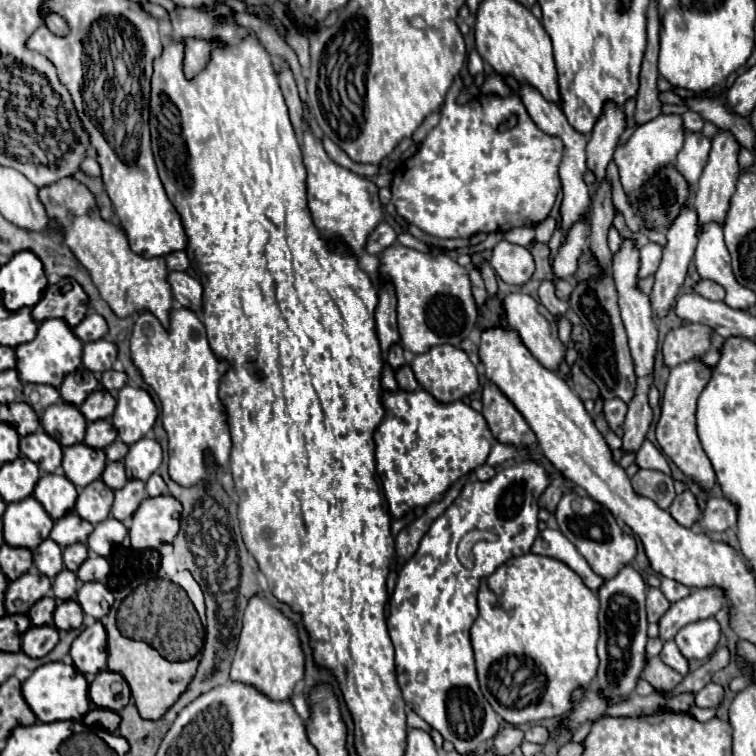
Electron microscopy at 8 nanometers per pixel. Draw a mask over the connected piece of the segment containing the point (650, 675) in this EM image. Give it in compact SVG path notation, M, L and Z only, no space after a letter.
M652 657L644 665L644 675L642 675L654 689L664 689L670 691L674 689L684 677L678 671L672 671L672 667L664 665L660 657Z

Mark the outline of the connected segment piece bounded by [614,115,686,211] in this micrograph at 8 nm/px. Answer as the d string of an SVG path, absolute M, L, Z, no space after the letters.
M658 115L656 119L636 127L636 131L632 133L632 137L624 143L618 145L614 151L614 163L618 165L618 173L620 173L620 183L626 191L628 203L630 207L636 211L638 209L638 201L640 201L640 193L646 185L646 181L660 169L666 165L674 165L676 163L676 155L682 149L684 143L684 127L682 127L682 119L678 115Z

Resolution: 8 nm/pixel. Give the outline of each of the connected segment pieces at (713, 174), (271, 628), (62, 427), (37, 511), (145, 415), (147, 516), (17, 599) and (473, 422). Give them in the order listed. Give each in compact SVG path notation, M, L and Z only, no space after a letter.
M718 131L714 141L712 141L712 151L710 151L710 159L708 165L704 167L704 173L700 177L698 183L698 193L694 199L694 209L698 213L698 235L700 235L700 227L708 225L708 223L720 223L724 225L728 207L730 207L730 197L736 189L736 179L738 179L738 143L734 139L732 133L728 131Z
M252 597L244 613L244 625L232 661L230 679L256 687L272 701L288 701L292 697L296 683L302 677L304 653L300 649L294 625L288 617L284 617L278 609L268 605L262 597Z
M54 403L42 413L42 427L44 431L54 437L62 447L70 447L84 441L88 421L80 415L78 407L70 403Z
M32 495L22 501L8 503L2 521L6 543L26 549L36 549L50 535L50 529L54 525L52 517Z
M124 385L118 391L116 401L118 403L112 415L112 425L116 427L118 437L126 445L132 445L152 429L158 417L156 403L146 389L130 385Z
M172 495L146 497L132 517L132 547L148 549L172 541L180 527L180 513L182 505Z
M28 571L24 575L20 575L18 579L10 581L8 591L6 591L6 611L8 613L20 613L20 615L28 615L30 607L50 595L52 591L52 581L46 575Z
M420 387L416 391L382 389L380 403L384 407L384 419L374 431L374 455L376 471L394 517L402 517L414 507L440 501L456 479L486 463L492 433L486 419L466 403L454 401L444 405Z

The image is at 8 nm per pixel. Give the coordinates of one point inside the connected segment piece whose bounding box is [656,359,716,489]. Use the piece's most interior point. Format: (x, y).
(676, 434)

